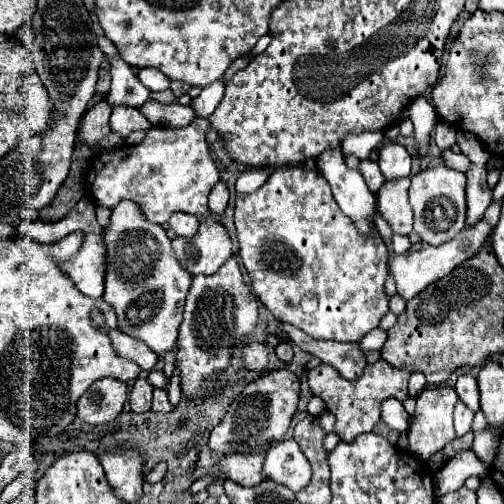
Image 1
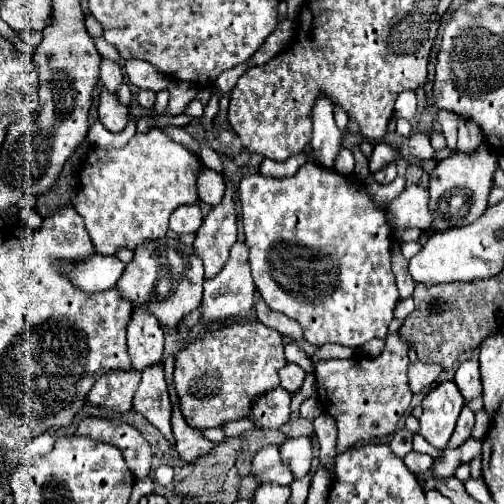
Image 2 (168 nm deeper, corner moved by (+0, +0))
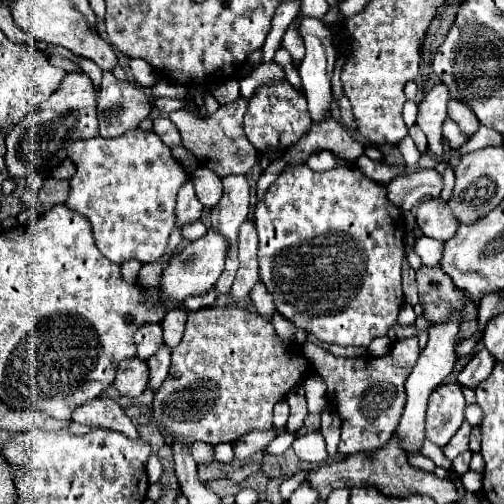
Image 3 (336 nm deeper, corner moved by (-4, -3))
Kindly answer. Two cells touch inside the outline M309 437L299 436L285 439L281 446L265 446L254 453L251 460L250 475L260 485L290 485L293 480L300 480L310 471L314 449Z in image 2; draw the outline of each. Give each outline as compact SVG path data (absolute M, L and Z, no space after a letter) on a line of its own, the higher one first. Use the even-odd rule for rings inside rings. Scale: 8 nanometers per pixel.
M307 436L286 438L285 442L279 446L282 464L290 469L294 480L300 480L309 473L310 463L315 456L313 446Z
M265 446L254 453L251 460L251 476L254 476L260 485L279 484L290 485L294 480L292 472L282 464L279 456L279 446Z

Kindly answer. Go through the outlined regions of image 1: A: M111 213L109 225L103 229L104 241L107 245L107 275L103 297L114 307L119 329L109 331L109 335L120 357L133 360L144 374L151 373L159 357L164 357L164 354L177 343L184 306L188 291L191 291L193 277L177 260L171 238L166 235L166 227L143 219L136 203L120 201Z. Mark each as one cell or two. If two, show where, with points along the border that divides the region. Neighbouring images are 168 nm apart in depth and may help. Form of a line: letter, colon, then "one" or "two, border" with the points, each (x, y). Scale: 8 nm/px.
A: two, border (119, 329), (141, 339), (158, 357)

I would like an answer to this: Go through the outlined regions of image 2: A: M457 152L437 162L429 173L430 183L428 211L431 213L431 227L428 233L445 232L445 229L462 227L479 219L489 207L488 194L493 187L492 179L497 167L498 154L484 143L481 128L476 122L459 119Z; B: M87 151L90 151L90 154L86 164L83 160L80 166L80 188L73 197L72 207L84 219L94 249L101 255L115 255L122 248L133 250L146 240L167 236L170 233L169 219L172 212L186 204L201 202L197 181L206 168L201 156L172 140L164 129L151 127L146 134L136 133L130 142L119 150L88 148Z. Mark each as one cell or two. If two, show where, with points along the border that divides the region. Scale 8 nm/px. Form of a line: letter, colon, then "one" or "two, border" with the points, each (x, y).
A: two, border (483, 143), (473, 152), (457, 152)
B: one

